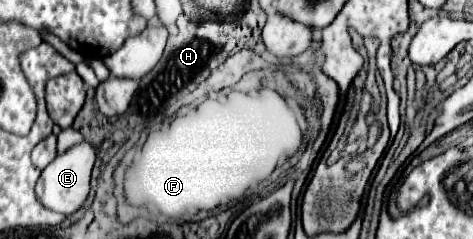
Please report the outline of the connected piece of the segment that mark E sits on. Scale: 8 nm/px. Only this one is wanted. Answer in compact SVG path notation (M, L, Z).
M86 140L80 142L80 144L76 144L76 146L72 146L64 154L58 154L42 170L42 176L40 176L38 184L36 184L36 196L42 200L42 204L46 208L70 216L72 212L76 212L84 204L84 200L88 196L88 190L90 190L90 172L92 172L94 160L96 160L96 150Z

